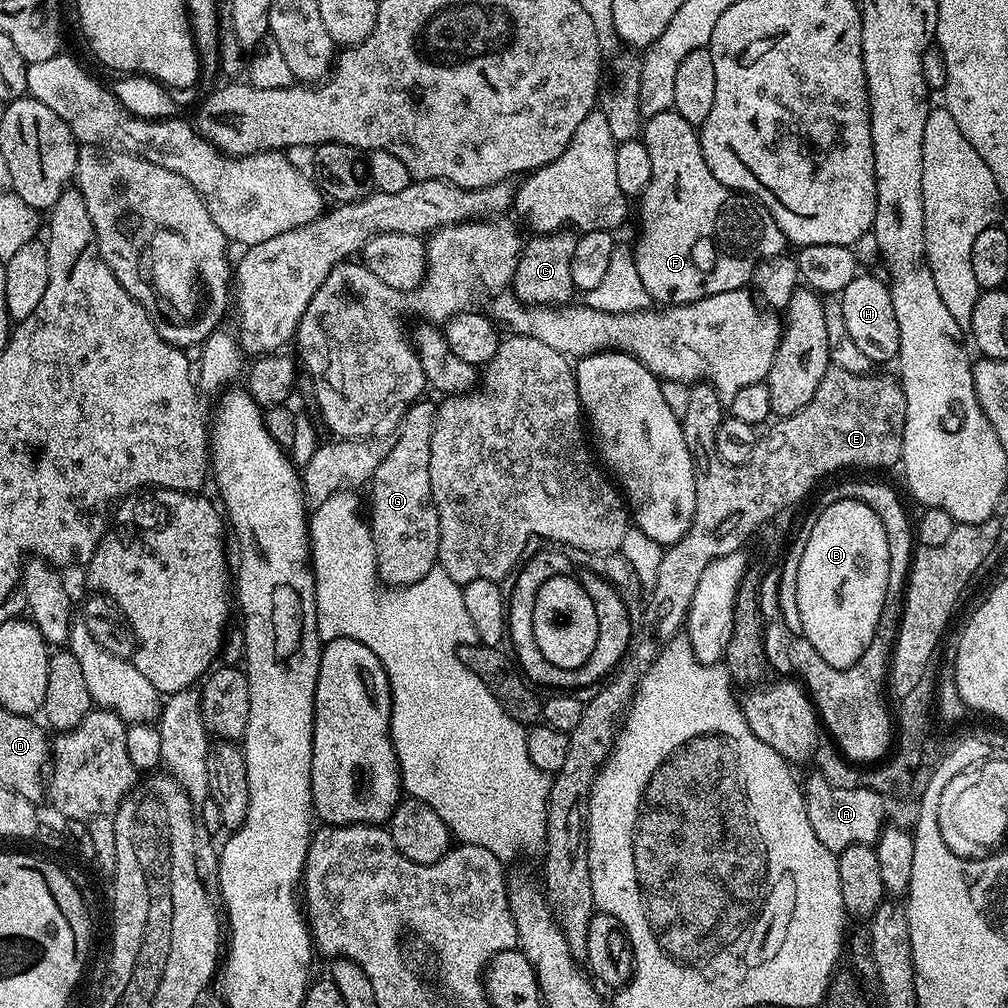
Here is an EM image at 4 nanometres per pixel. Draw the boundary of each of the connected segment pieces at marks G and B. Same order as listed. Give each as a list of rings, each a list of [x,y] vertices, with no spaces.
[[[421,398],[405,410],[404,415],[400,417],[398,427],[395,429],[396,441],[388,448],[388,453],[380,460],[380,465],[375,465],[370,481],[370,489],[372,488],[372,520],[370,516],[370,531],[372,533],[372,549],[376,555],[376,573],[379,574],[381,581],[385,585],[404,588],[407,584],[418,582],[422,578],[426,578],[426,574],[430,574],[432,568],[437,567],[438,561],[438,538],[440,531],[438,530],[438,510],[432,505],[432,491],[430,490],[430,438],[434,434],[434,426],[436,425],[436,409],[435,403],[431,404],[427,398]]]
[[[844,500],[834,502],[833,504],[824,504],[821,509],[821,512],[816,516],[816,521],[812,524],[812,529],[806,532],[804,536],[805,550],[802,552],[802,560],[798,567],[798,613],[801,618],[802,634],[808,639],[810,646],[814,646],[814,650],[818,650],[822,662],[826,662],[835,668],[849,668],[858,662],[858,658],[862,658],[862,654],[866,652],[866,648],[871,645],[875,628],[878,626],[878,618],[884,609],[884,599],[886,598],[886,590],[888,589],[888,575],[890,574],[890,557],[887,549],[886,526],[882,526],[882,518],[878,518],[878,514],[874,514],[874,510],[870,510],[870,506],[866,506],[857,500]]]

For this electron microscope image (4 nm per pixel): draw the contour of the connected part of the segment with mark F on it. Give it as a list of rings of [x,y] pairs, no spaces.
[[[674,110],[647,117],[642,128],[642,141],[650,154],[650,180],[640,202],[640,241],[634,244],[634,259],[642,286],[652,302],[660,306],[689,304],[707,296],[738,290],[755,277],[756,266],[770,256],[783,256],[786,241],[778,222],[763,204],[732,191],[706,166],[697,129]]]

